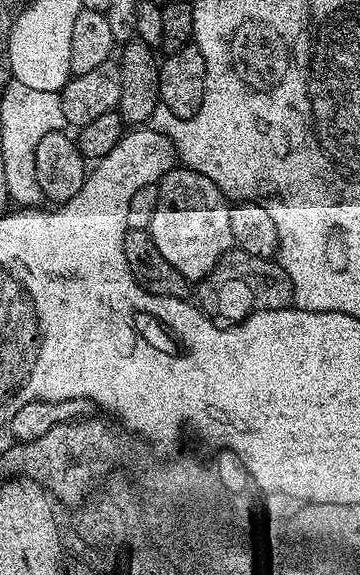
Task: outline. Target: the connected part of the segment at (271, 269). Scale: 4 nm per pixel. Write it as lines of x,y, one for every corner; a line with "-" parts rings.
237,248
231,249
229,254
223,256
216,268
205,274
196,286
197,305
209,317
215,320
227,318
225,321
230,324
240,322
256,312
285,310
293,300
292,280
288,280
282,265
268,258
252,256

